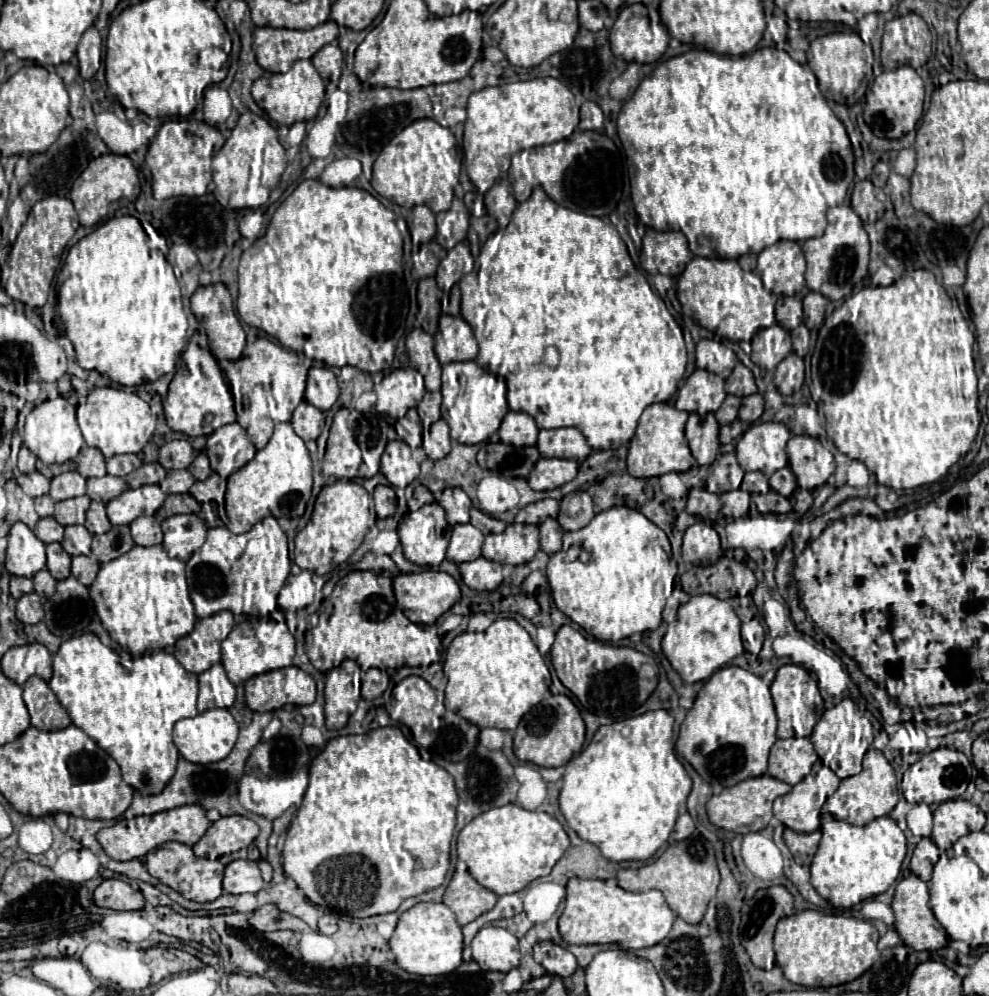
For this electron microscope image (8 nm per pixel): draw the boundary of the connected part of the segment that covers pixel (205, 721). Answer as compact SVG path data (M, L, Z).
M211 708L197 714L195 718L179 720L173 728L173 742L185 760L197 764L209 764L223 760L233 750L237 742L237 734L239 734L239 724L231 716L231 712L227 708Z

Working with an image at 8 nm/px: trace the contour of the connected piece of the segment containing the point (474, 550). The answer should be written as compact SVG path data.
M457 524L453 528L451 544L447 550L447 560L455 564L463 564L463 562L479 558L483 540L485 540L483 532L475 528L473 524Z

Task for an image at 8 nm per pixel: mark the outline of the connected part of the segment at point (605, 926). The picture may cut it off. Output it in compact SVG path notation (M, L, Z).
M571 878L565 886L567 902L559 918L559 934L567 944L619 944L623 950L639 950L659 944L675 922L659 890L627 892L603 880Z

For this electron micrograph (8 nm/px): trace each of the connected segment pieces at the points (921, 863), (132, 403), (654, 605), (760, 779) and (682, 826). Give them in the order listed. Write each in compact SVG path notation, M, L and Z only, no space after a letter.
M923 838L913 856L911 856L911 870L923 880L923 882L929 882L931 880L931 872L933 872L933 866L935 862L939 860L939 848L933 844L931 838Z
M93 388L85 398L85 404L77 406L76 415L87 446L99 448L105 458L141 452L155 432L155 416L151 414L149 404L135 392L121 388Z
M627 506L599 512L585 528L565 532L563 548L551 554L547 564L555 606L601 642L655 630L676 578L677 562L671 558L667 534Z
M763 774L763 776L757 776L757 778L747 778L747 780L731 786L731 788L725 788L721 794L713 796L707 802L707 816L715 826L737 832L737 834L759 832L773 818L773 810L771 810L773 800L777 796L781 796L781 794L787 794L789 790L791 790L789 784L777 780L777 778L769 776L769 774Z
M683 812L683 814L679 814L677 824L673 828L673 840L685 840L693 834L693 830L695 830L695 824L693 824L691 816L687 812Z

